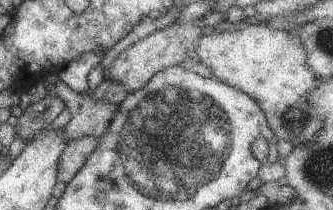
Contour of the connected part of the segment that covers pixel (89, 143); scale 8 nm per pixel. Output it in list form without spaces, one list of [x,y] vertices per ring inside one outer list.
[[[86,136],[80,139],[70,139],[60,156],[58,164],[58,180],[68,183],[85,166],[85,161],[97,148],[99,139]]]

